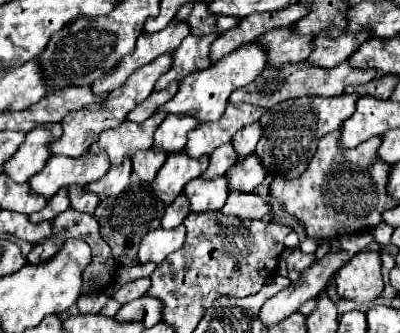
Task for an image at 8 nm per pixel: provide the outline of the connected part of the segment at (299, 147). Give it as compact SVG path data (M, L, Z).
M343 93L339 97L301 97L289 99L273 109L269 109L259 121L265 125L265 137L257 143L255 153L259 153L265 169L273 177L289 177L297 179L307 169L311 157L315 155L317 143L323 135L339 129L343 121L347 121L353 111L359 93Z

